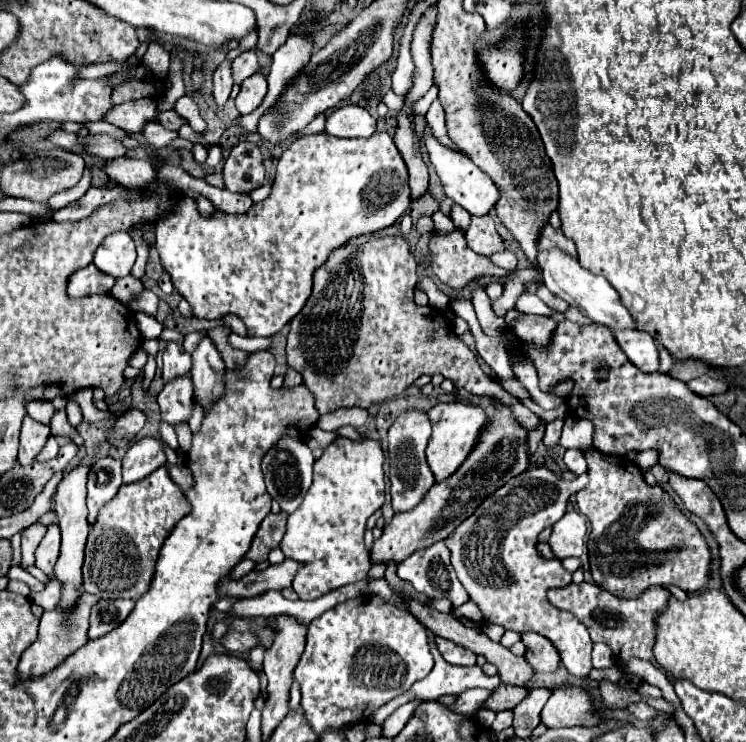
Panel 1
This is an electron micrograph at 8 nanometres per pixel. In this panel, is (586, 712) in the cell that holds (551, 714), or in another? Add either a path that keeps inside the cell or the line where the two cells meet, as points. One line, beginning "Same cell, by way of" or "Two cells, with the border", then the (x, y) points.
Same cell, by way of (569, 716)

